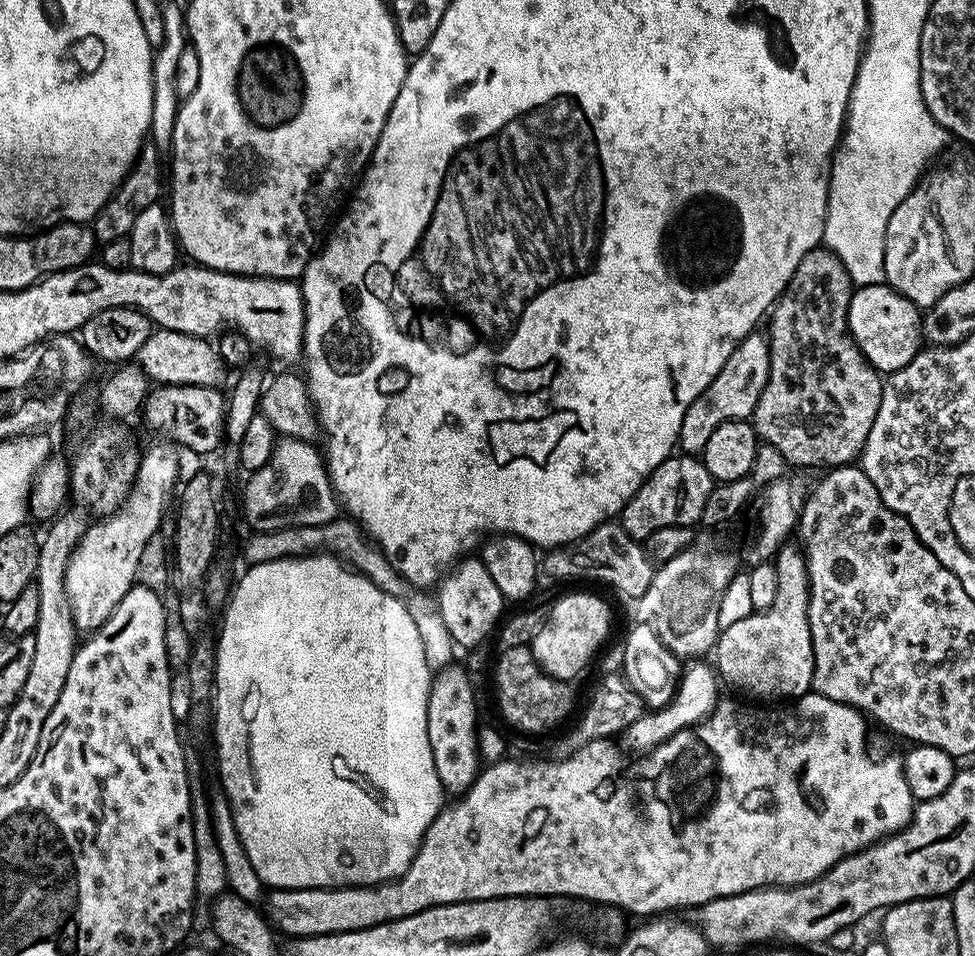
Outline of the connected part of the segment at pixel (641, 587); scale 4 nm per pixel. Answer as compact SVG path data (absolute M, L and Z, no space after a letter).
M623 523L599 524L593 532L573 544L561 544L560 547L551 549L545 555L548 556L545 560L543 557L542 568L560 580L566 579L567 576L585 576L588 580L601 580L624 596L638 598L646 594L654 571L654 563L652 564L644 547L641 541L630 535Z

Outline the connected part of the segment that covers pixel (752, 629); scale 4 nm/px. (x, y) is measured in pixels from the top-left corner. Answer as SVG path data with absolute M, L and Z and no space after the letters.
M785 542L778 549L774 563L778 570L778 594L770 606L752 611L746 618L734 622L734 626L720 629L714 649L714 668L719 679L732 688L741 688L752 696L761 696L761 701L795 701L798 696L805 696L810 691L814 678L814 646L810 638L810 618L808 617L808 561L803 551L795 543Z

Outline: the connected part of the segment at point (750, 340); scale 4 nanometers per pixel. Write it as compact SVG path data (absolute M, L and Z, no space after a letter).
M759 331L752 332L740 345L726 358L726 364L708 386L702 390L694 402L690 402L690 410L686 410L686 418L682 418L682 430L678 441L678 448L684 454L703 453L710 434L722 426L727 420L748 420L758 406L758 398L768 381L770 374L770 350L768 349L767 335Z

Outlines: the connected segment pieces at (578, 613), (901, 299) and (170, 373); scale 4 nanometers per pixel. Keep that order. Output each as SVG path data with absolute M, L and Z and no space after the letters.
M572 592L547 609L542 630L530 645L540 668L555 680L575 681L575 676L591 662L612 628L612 612L600 596L592 592Z
M888 283L859 286L848 307L848 332L870 366L881 374L902 370L922 348L922 312L914 302L896 292Z
M156 328L146 338L138 353L138 364L149 381L157 385L196 384L207 388L220 388L223 385L224 372L226 373L219 347L211 339L165 328Z

